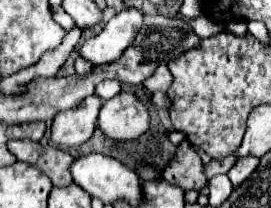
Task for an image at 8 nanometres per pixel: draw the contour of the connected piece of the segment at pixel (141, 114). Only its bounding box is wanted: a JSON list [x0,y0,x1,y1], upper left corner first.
[98,92,150,140]

